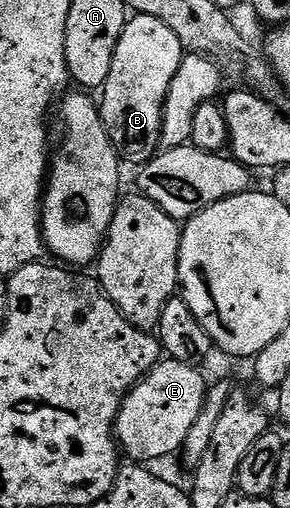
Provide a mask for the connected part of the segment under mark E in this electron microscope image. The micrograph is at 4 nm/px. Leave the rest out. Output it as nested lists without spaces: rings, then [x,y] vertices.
[[[166,358],[126,393],[126,400],[114,423],[114,435],[121,451],[125,455],[127,452],[131,461],[150,462],[146,460],[158,460],[173,452],[175,455],[181,449],[206,397],[208,380],[198,371],[195,365]]]

